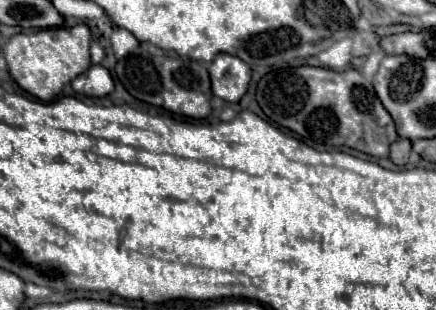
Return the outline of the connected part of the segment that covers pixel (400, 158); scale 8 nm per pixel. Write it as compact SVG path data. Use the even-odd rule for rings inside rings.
M398 139L390 145L390 159L396 163L396 165L404 165L408 163L408 155L410 155L410 149L412 149L412 143L408 139Z

